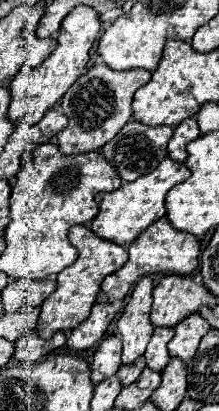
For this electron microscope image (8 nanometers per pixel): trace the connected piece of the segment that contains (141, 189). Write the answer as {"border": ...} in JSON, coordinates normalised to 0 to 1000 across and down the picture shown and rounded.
{"border":[[[758,382],[694,421],[667,421],[630,431],[603,445],[566,445],[548,460],[502,470],[447,470],[447,523],[420,538],[420,562],[466,577],[502,582],[539,596],[594,596],[685,543],[758,523],[758,470],[849,440],[868,431],[868,411],[840,397],[813,397],[776,382]]]}

